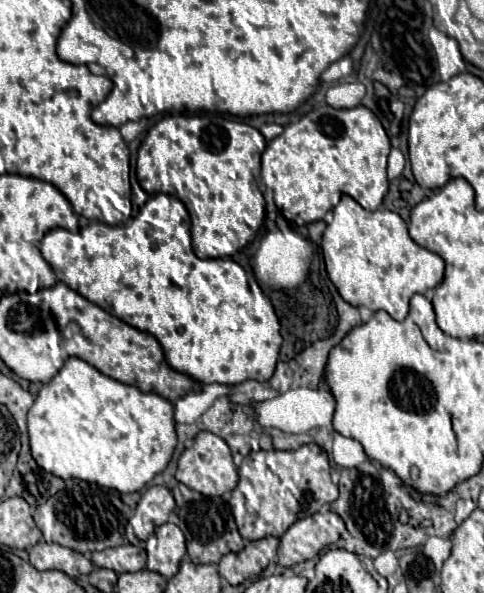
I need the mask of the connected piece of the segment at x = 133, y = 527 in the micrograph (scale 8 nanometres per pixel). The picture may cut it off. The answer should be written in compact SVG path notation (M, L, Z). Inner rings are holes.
M149 487L137 503L133 516L128 519L125 529L127 540L135 546L144 547L147 537L155 531L155 527L169 519L173 509L175 499L167 487Z

